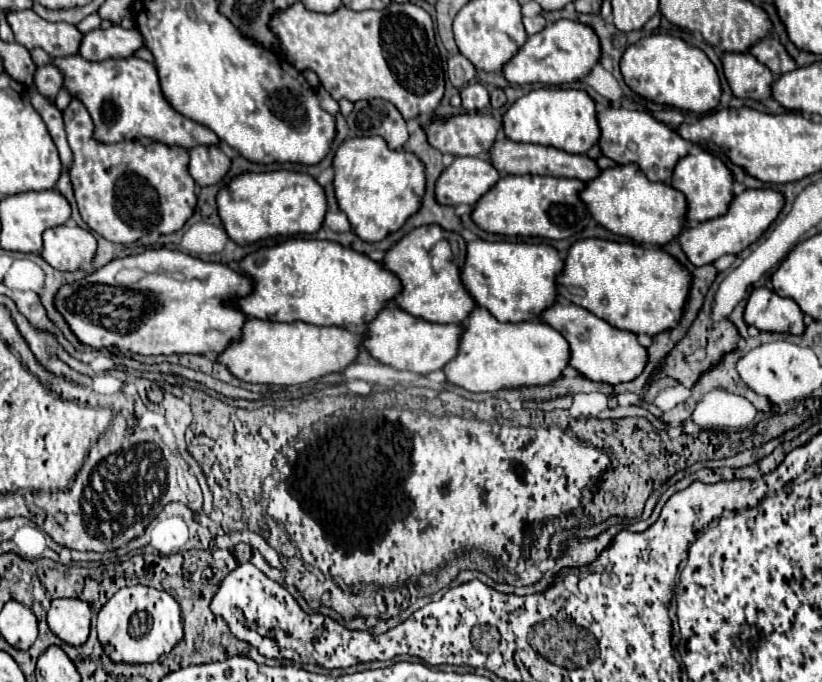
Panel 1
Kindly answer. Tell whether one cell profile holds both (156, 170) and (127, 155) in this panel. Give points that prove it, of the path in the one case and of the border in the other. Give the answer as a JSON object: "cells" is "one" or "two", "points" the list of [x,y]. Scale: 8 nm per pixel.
{"cells":"one","points":[[141,166]]}

